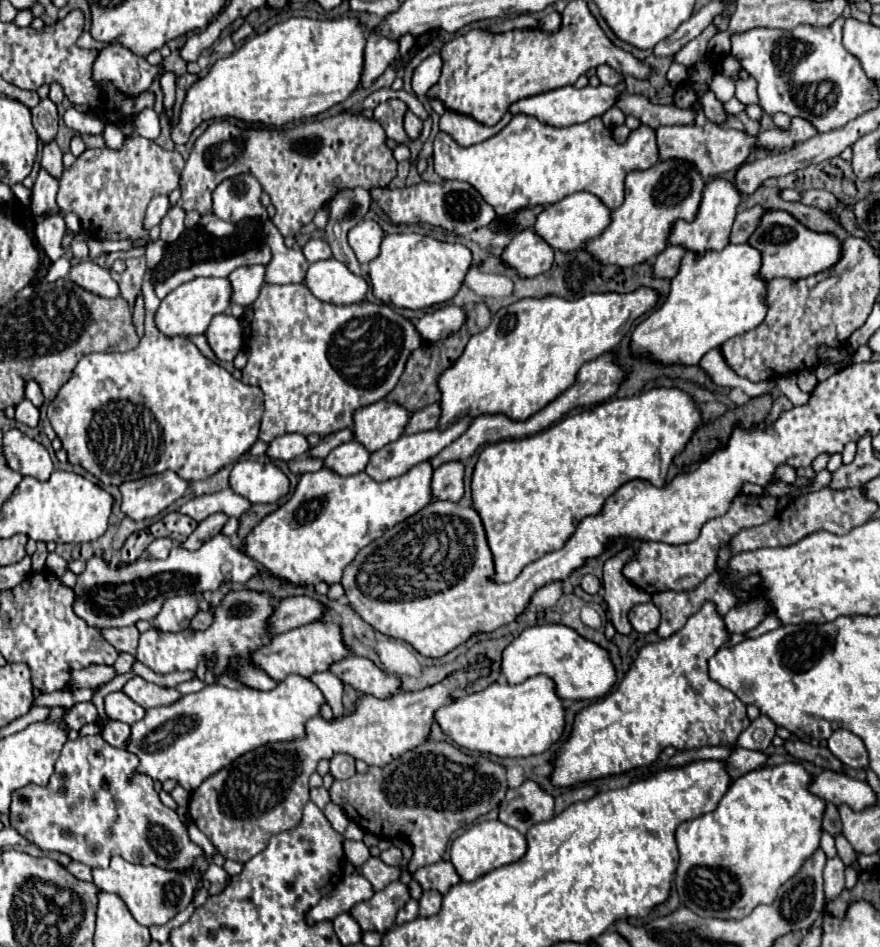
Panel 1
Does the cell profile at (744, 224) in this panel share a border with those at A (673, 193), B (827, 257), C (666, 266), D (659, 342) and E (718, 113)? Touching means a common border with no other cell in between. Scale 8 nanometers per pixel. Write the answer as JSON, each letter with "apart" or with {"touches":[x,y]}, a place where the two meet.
{"A":"apart","B":{"touches":[759,225]},"C":"apart","D":{"touches":[739,243]},"E":"apart"}

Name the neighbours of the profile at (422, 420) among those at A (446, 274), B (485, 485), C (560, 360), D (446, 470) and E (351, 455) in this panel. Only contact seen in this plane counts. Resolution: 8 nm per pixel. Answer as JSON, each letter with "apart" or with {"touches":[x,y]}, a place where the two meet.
{"A":"apart","B":"apart","C":{"touches":[440,413]},"D":"apart","E":"apart"}

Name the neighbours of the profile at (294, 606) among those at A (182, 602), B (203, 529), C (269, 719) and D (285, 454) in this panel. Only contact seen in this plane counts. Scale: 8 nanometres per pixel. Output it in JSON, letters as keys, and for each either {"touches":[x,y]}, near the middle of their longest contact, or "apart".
{"A":"apart","B":"apart","C":"apart","D":"apart"}

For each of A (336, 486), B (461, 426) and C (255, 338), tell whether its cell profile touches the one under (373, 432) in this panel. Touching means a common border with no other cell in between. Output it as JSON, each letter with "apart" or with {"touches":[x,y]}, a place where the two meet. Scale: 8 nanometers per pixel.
{"A":"apart","B":{"touches":[388,443]},"C":{"touches":[362,407]}}

